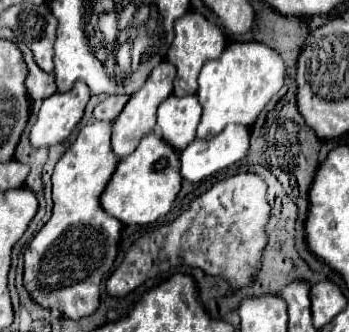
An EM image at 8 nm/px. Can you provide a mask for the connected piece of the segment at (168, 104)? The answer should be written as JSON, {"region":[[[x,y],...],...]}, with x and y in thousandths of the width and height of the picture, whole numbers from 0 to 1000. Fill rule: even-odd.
{"region":[[[490,286],[450,328],[450,389],[461,413],[507,455],[530,449],[559,419],[570,358],[576,316],[559,286]]]}

